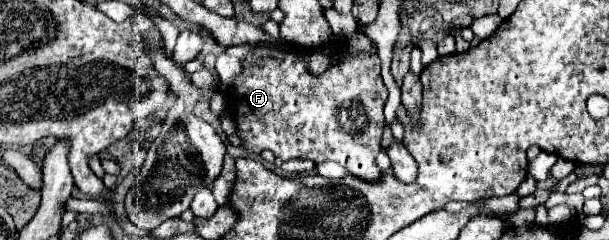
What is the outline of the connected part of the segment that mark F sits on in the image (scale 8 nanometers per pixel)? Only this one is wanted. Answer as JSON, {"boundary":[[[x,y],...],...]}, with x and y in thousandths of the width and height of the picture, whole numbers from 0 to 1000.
{"boundary":[[[550,171],[547,188],[540,188],[540,213],[547,221],[547,238],[557,238],[557,254],[537,279],[534,304],[514,313],[494,221],[455,204],[448,196],[448,179],[415,188],[409,254],[399,271],[399,296],[386,313],[369,396],[373,446],[383,454],[389,571],[396,579],[396,613],[409,638],[429,638],[432,621],[442,621],[452,654],[461,654],[465,671],[484,654],[501,654],[517,679],[553,671],[570,704],[573,729],[583,729],[586,746],[596,746],[603,763],[622,763],[629,721],[616,679],[616,654],[626,629],[629,438],[635,421],[635,363],[622,304],[622,238],[599,213],[580,221],[570,188],[563,188],[563,171]]]}

